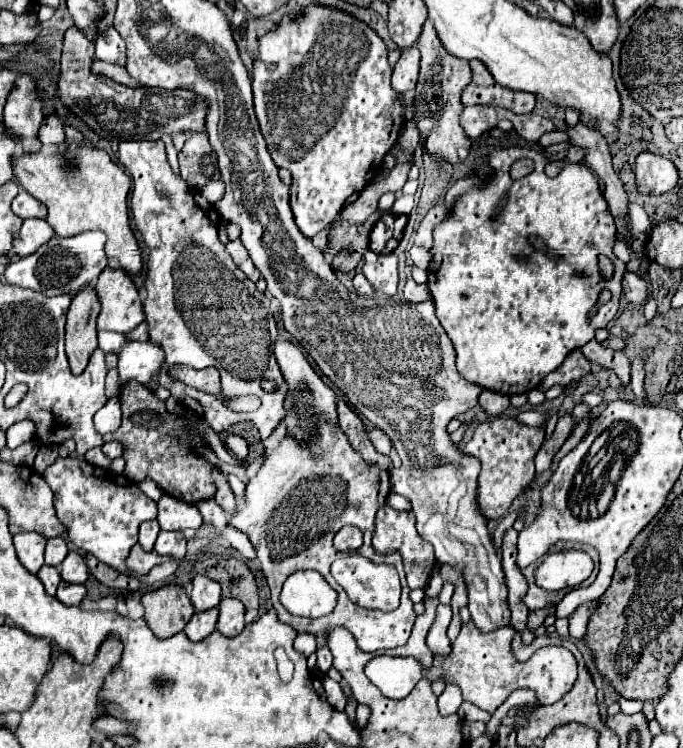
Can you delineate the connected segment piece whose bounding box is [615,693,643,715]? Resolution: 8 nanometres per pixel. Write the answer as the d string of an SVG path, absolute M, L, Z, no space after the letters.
M617 693L615 701L620 705L620 711L628 715L640 712L643 707L643 702L625 699Z

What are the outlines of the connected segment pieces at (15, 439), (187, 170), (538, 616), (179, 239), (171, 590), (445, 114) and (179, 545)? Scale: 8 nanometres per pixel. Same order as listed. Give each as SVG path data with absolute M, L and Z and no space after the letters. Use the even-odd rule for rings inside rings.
M21 421L19 425L13 425L13 429L7 431L7 447L15 449L17 445L29 441L33 437L33 423L31 421Z
M189 133L179 153L179 175L193 187L203 187L211 179L221 179L217 155L209 145L207 133Z
M549 605L549 609L537 609L537 611L533 611L529 615L529 619L527 619L527 629L529 631L535 631L537 627L541 627L541 623L545 621L545 617L551 615L551 613L555 613L555 607L553 605Z
M162 140L143 141L143 143L121 143L119 145L119 163L131 173L133 177L133 191L131 191L131 213L137 231L143 235L143 241L149 249L147 259L147 279L145 279L145 315L149 325L149 341L157 343L165 351L165 361L161 365L161 373L155 375L149 381L149 389L161 385L171 391L175 399L185 403L187 409L195 411L199 417L207 419L215 431L223 433L231 425L249 421L259 431L261 441L265 441L277 425L287 417L285 411L285 397L287 397L287 383L279 371L279 365L275 361L275 355L271 353L271 345L277 339L277 327L271 313L271 303L265 293L259 293L255 283L247 279L243 271L237 269L231 255L225 251L225 245L219 241L217 227L219 227L219 213L217 209L195 189L191 189L179 175L173 173L167 155L165 155L165 144ZM183 363L191 365L195 369L207 369L215 367L221 373L221 389L223 397L241 397L241 395L257 395L261 399L261 407L255 413L233 413L223 405L221 399L203 393L199 389L187 387L185 383L173 381L167 375L167 367ZM261 379L275 379L279 389L275 393L265 393L261 389Z
M167 585L141 597L145 621L159 639L173 637L191 621L195 609L183 587Z
M427 19L423 25L423 31L415 45L421 51L421 71L419 71L419 83L415 89L415 123L419 127L419 133L425 135L425 149L431 153L435 161L447 161L447 163L461 163L469 155L471 139L461 129L459 117L461 117L461 103L459 95L465 85L471 81L471 69L467 61L457 61L457 57L449 57L445 53L445 47L441 41L437 41L437 33L433 29L433 23Z
M161 531L155 543L155 551L167 557L185 557L185 537L181 531Z

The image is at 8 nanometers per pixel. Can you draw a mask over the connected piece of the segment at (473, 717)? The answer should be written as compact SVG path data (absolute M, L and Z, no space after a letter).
M463 701L457 713L460 718L467 721L483 721L484 723L488 723L491 719L491 714L479 709L469 701Z

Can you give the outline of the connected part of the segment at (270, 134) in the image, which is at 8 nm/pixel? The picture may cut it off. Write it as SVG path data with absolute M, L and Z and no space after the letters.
M309 5L307 15L303 17L295 17L289 19L285 17L281 21L281 25L277 27L277 31L267 33L265 37L259 37L259 57L255 61L255 73L253 73L253 95L255 95L255 113L263 131L263 137L267 141L267 149L271 153L271 159L275 161L277 167L285 167L291 171L293 175L293 183L291 183L291 209L295 215L295 223L301 229L301 233L309 239L313 239L319 231L327 229L327 225L339 215L345 199L349 195L353 195L355 191L361 191L375 175L377 169L383 165L383 157L387 155L387 151L397 143L401 127L405 123L403 117L403 97L391 89L391 67L387 63L387 47L381 41L381 37L367 27L365 23L357 21L355 17L343 13L343 11L335 11L335 9L327 9L321 5Z

